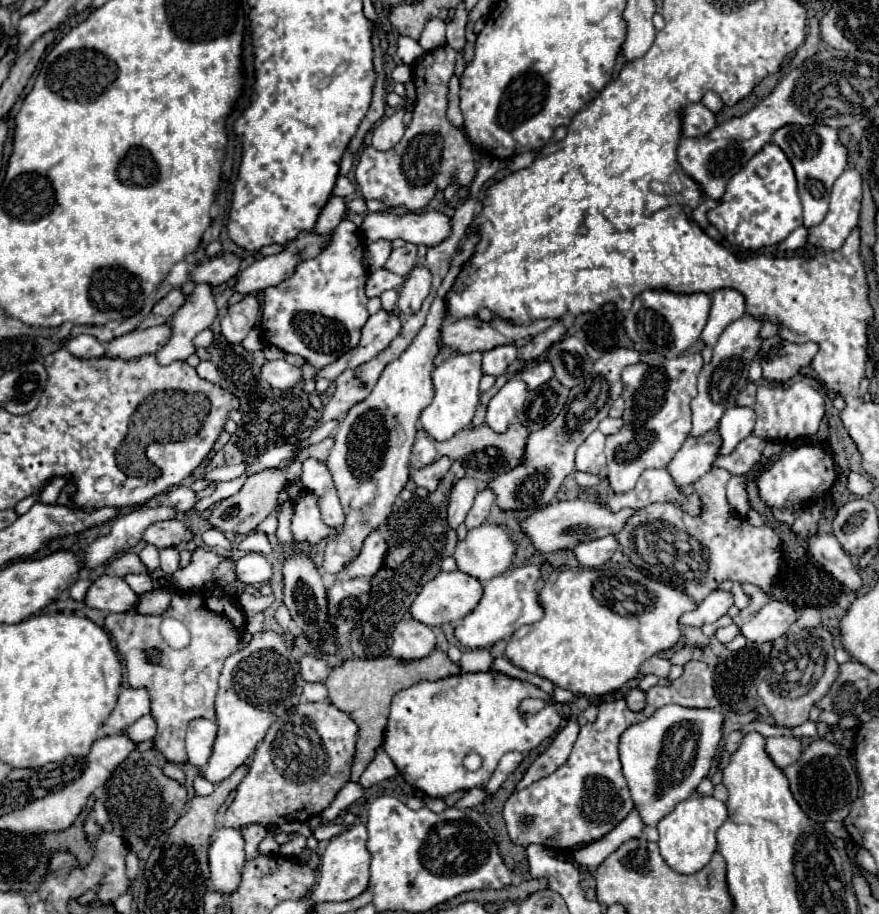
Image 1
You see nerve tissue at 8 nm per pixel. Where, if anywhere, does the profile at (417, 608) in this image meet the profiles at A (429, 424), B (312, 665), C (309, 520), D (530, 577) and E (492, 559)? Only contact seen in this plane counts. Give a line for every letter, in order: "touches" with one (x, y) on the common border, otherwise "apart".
A: apart
B: apart
C: apart
D: touches (474, 607)
E: touches (470, 575)

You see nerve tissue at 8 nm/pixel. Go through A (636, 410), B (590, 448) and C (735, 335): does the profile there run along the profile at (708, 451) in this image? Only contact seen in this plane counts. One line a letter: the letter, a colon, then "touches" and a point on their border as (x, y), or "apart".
A: touches (677, 451)
B: apart
C: touches (703, 433)

